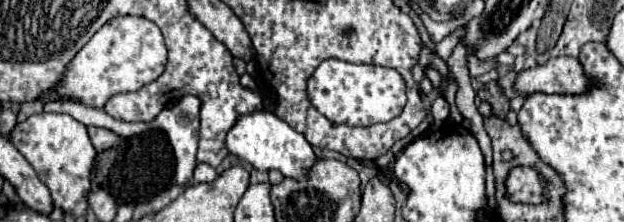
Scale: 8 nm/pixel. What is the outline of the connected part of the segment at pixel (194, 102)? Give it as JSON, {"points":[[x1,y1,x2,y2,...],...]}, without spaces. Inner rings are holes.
{"points":[[185,96,173,108,163,110,151,124,167,132,167,138,175,154,175,184,187,186,193,168,197,166,197,142,199,142,199,98]]}

